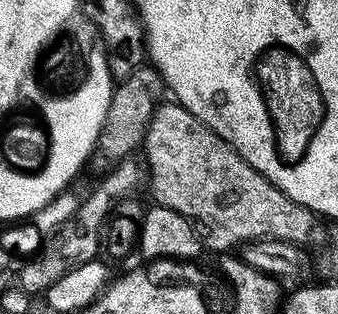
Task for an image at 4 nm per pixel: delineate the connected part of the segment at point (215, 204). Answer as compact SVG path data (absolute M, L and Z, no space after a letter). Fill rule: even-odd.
M162 101L153 111L147 125L143 152L144 166L147 168L147 191L153 194L156 205L173 209L176 213L192 221L203 231L203 243L213 253L232 252L253 239L282 239L298 245L308 244L308 239L317 231L318 216L311 209L299 205L287 193L283 193L263 173L259 173L223 137L219 137L210 127L203 125L186 107L176 101Z

